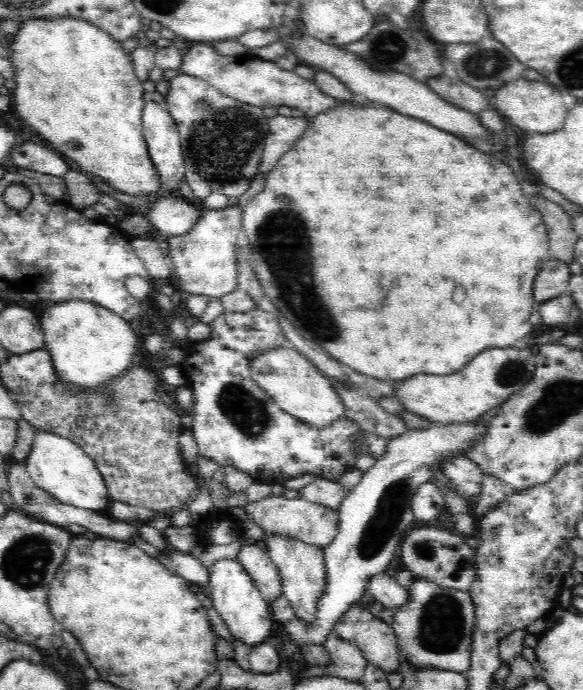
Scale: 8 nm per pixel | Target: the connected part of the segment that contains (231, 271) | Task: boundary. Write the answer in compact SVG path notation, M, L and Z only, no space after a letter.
M236 206L202 210L199 222L186 235L163 238L169 245L168 258L182 293L204 294L220 299L238 289L236 242L238 234L243 230L241 215L241 209Z

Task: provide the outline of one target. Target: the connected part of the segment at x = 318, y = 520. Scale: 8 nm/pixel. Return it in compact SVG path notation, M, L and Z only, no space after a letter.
M270 494L255 502L247 501L243 507L244 512L246 512L246 520L251 520L263 530L263 538L266 534L279 534L279 536L291 538L304 544L325 547L337 535L338 510L330 510L325 506L308 502L302 497L288 499L284 495L274 496Z

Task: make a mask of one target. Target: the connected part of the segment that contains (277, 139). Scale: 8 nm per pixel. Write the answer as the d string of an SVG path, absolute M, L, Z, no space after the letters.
M275 115L267 118L269 132L265 138L262 162L260 162L259 172L266 175L269 170L276 166L285 152L306 130L310 119L304 117L288 118L287 116Z

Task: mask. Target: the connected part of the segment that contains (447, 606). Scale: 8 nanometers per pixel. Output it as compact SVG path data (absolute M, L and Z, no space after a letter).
M424 577L414 579L405 605L394 609L389 624L397 638L399 654L412 668L440 668L466 673L470 668L472 632L476 628L475 608L470 593L444 586Z

